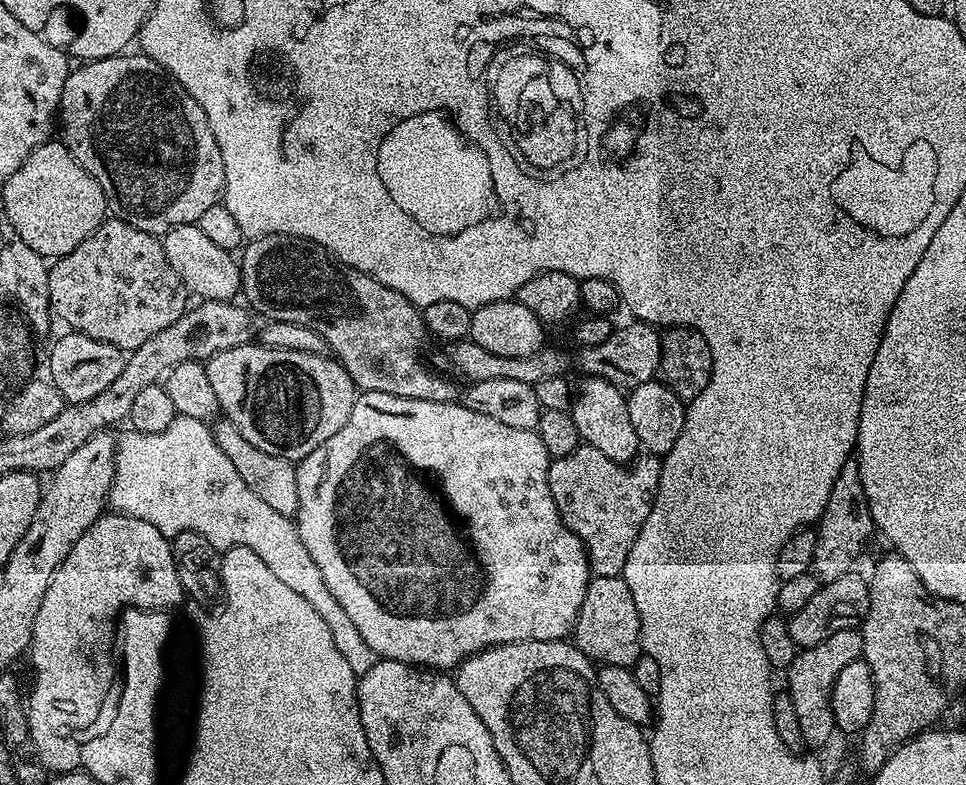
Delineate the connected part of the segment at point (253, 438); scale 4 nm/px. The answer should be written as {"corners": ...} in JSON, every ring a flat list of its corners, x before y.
{"corners":[[261,342,239,344,230,350,222,350,207,360,206,367,210,386,214,386,214,394,218,394,221,413,240,431,242,438,246,438,246,442,258,446,258,450,266,450,266,454,274,454,278,458,286,458,293,462,299,462,306,454,310,454,310,450,318,450,318,446,322,446,330,438,334,438,334,434,338,434,338,430,342,430,342,426,346,426,346,418,350,418,350,410,354,410,354,402,358,395,356,383,350,378,350,374,346,374,340,361,331,355,319,356,314,353,302,353,299,350,278,349,268,347]]}

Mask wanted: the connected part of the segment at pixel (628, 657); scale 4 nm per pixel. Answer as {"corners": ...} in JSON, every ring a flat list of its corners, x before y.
{"corners":[[623,575,592,576,589,579,586,598,582,598,582,610,576,619,574,643,583,656,600,666,609,664,610,666,632,668,638,662,638,658,642,655,640,615,638,614,638,606,634,606,634,594,630,594,630,586,626,586]]}

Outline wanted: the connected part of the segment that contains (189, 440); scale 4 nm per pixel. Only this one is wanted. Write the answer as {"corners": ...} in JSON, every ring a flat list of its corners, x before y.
{"corners":[[177,414,174,422,170,422,164,432,146,434,128,430,124,437,121,435,116,453,116,473,108,492,108,500,111,507,112,504,116,507,113,509,117,513,150,522,154,530,169,538,183,532,193,532,202,534,202,538,206,538,206,542,210,542,210,546,217,550,227,550,234,546,246,546,254,550,254,554,258,554,258,558,262,558,262,562,266,562,266,566,274,570,274,574,284,585,302,594,302,598,306,598,306,602,310,602,310,606,314,606,314,610,322,614,322,622,326,622,326,626,330,626,330,634,334,634,334,646,342,650,342,658,350,662,350,670,354,670,357,677,364,676,366,670,376,664,376,652,366,646,362,634,358,634,358,629,354,627,346,610,338,606,338,598,330,594,330,586,326,586,322,570,318,570,314,558,310,558,310,550,302,546,295,523,289,517,278,514,278,510,273,510,267,502,262,502,262,498,258,498,258,494,254,494,254,490,246,486,246,481,238,475,238,470,234,470,230,458,226,458,226,454,222,454,222,450,218,448,218,442,205,421]]}

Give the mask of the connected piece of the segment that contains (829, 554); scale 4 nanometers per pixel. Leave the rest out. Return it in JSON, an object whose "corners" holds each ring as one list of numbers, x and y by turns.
{"corners":[[855,458,848,460,846,466,838,470,838,478,834,478,834,490,830,490,826,510,820,515,815,533,811,571,817,580,829,584,834,582,834,578,842,578,842,574,857,567,856,559,860,551,867,546,868,539,874,536,874,525,870,506,866,502,866,490,862,490,862,474]]}

